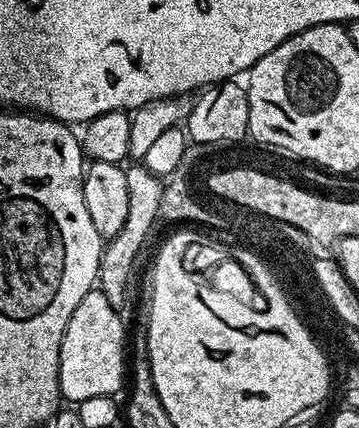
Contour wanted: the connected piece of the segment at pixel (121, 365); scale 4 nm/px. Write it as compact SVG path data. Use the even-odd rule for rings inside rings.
M95 288L86 294L86 298L82 298L82 302L78 302L78 306L75 307L74 312L70 314L70 322L66 324L65 333L62 334L62 340L60 346L60 373L58 374L58 382L60 383L61 397L63 397L63 399L67 401L69 405L75 406L77 404L81 404L82 402L86 402L86 398L94 398L94 397L102 397L102 396L115 397L117 395L116 391L119 390L123 382L125 385L126 351L128 345L126 346L126 332L124 330L124 324L121 318L118 316L117 312L119 311L114 307L112 301L107 298L103 298L101 291Z

